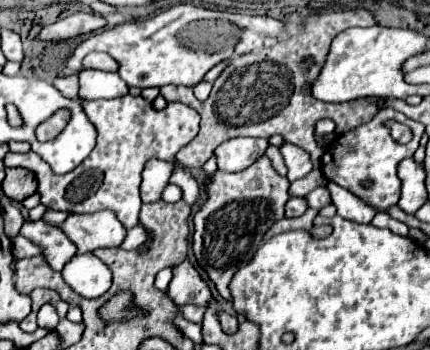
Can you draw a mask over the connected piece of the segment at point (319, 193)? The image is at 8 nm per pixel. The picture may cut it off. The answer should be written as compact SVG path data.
M317 187L313 189L309 195L307 195L307 201L311 205L311 209L323 209L331 203L331 195L329 195L329 189L327 187Z

